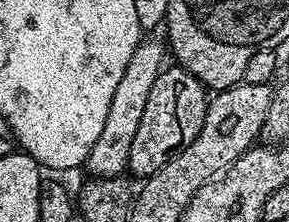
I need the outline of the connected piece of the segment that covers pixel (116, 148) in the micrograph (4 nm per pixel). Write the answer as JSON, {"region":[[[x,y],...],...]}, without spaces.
{"region":[[[146,35],[139,40],[136,51],[132,51],[132,59],[128,59],[128,67],[124,67],[124,75],[120,75],[120,83],[116,83],[116,95],[112,95],[112,107],[108,107],[108,119],[104,119],[104,131],[100,131],[100,139],[92,143],[92,151],[84,166],[90,177],[119,177],[127,172],[132,138],[136,136],[140,118],[144,116],[148,91],[152,91],[152,83],[156,83],[164,68],[162,60],[168,57],[167,42],[161,36],[154,36],[158,35]]]}

